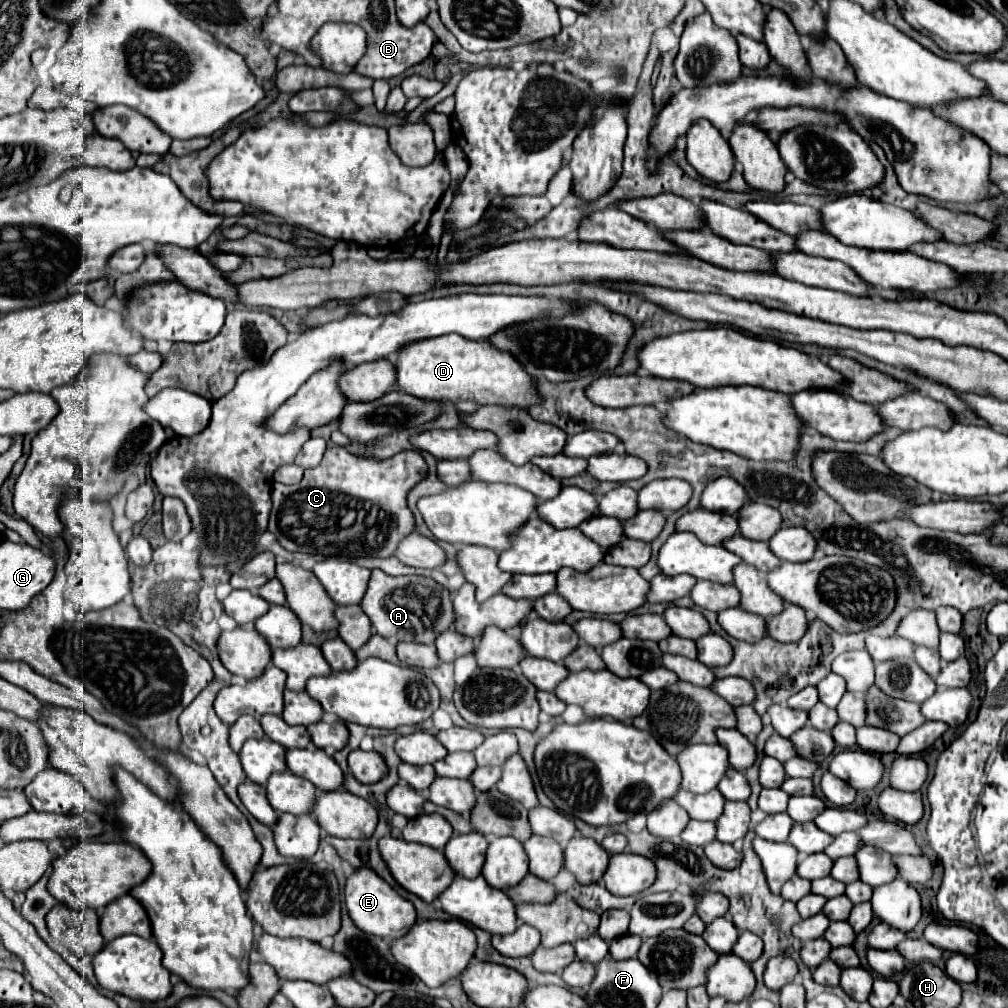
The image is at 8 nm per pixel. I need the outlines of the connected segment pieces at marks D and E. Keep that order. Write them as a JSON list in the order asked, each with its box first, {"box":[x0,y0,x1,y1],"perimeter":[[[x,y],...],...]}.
[{"box":[394,334,538,408],"perimeter":[[[456,334],[418,340],[398,350],[394,366],[398,390],[426,400],[442,400],[442,404],[472,400],[480,406],[500,404],[528,408],[538,400],[532,388],[532,378],[524,368],[508,352],[492,348],[486,340],[466,340]]]},{"box":[344,866,416,940],"perimeter":[[[366,866],[354,870],[346,878],[344,902],[350,918],[354,920],[354,924],[358,924],[358,928],[362,928],[362,932],[370,932],[384,940],[396,940],[404,936],[410,930],[410,926],[416,922],[416,910],[412,902],[404,900],[388,882],[384,882],[378,874],[374,874]]]}]

